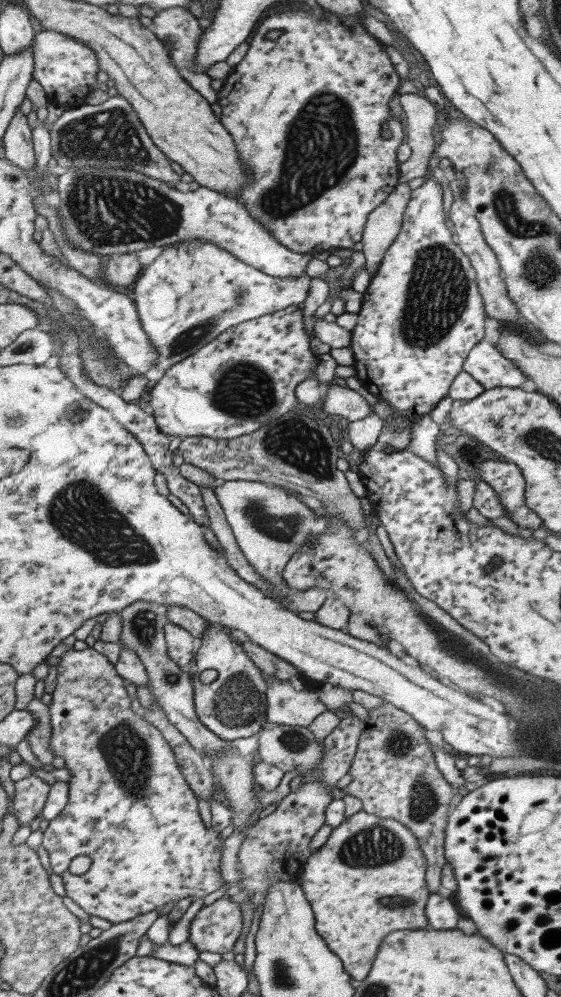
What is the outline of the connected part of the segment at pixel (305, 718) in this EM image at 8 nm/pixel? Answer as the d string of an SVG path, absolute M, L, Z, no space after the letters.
M262 674L263 680L267 684L266 696L266 715L267 722L275 722L275 724L302 726L306 727L318 714L325 709L325 704L319 700L313 692L305 690L298 691L291 687L289 681L281 681L269 675Z

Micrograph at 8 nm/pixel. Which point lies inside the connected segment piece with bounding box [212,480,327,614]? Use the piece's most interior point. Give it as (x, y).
(268, 524)

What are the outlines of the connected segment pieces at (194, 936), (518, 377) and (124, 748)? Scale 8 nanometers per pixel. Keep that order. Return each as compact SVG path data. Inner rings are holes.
M222 896L195 914L189 923L187 940L197 953L220 955L231 951L243 928L239 906L229 896Z
M485 340L477 341L462 363L462 372L473 378L484 390L518 388L525 376Z
M86 647L83 650L70 649L59 656L59 662L56 665L55 688L50 694L51 703L48 704L51 735L47 748L51 750L53 756L63 758L64 768L71 772L71 777L67 781L67 803L59 814L48 822L40 846L48 854L49 870L61 877L65 896L83 909L87 915L98 916L111 924L131 920L136 916L147 914L151 910L168 908L171 904L185 897L192 897L191 901L203 899L225 884L218 876L220 846L222 846L223 840L219 840L219 834L215 833L211 827L207 829L204 826L199 812L197 812L196 797L183 779L183 775L175 763L173 751L171 751L169 743L163 739L161 731L151 725L149 721L145 721L140 712L134 713L129 707L130 700L127 697L127 691L125 691L125 683L123 678L115 672L113 665L97 650L91 647ZM80 854L91 859L90 870L81 876L73 876L68 873L68 866L71 859L80 856Z

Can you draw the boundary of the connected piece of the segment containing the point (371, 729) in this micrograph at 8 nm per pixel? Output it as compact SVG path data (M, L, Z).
M389 702L383 703L373 710L367 710L367 726L357 739L354 759L351 761L347 773L351 781L346 786L346 794L361 801L362 810L379 818L391 818L406 826L415 835L418 846L426 861L424 874L428 893L441 893L440 874L446 861L444 860L442 845L444 842L448 811L454 802L455 790L443 778L437 768L428 742L423 735L424 728L417 724L406 712L395 708Z

